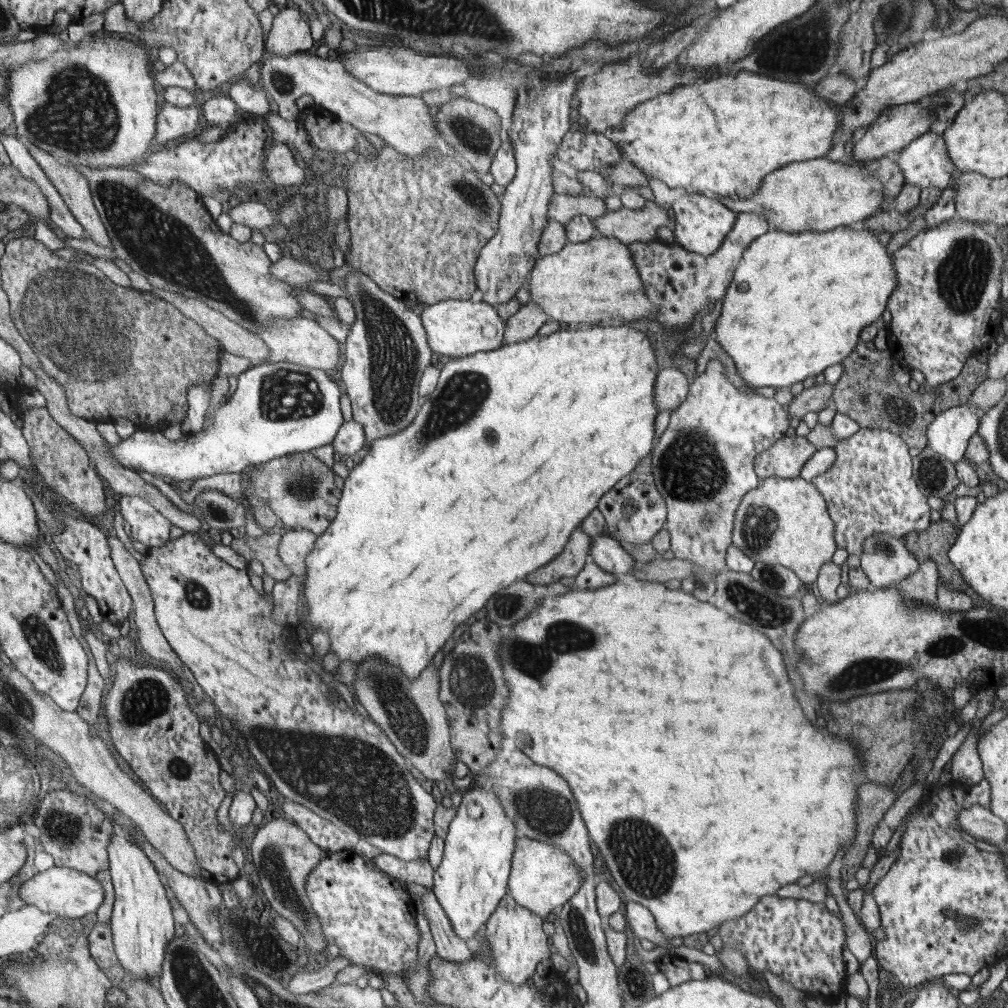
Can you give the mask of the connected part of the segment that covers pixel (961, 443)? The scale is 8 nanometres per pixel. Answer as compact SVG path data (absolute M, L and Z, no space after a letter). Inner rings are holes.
M970 404L955 406L938 413L926 429L925 446L932 448L952 465L968 454L970 437L978 434L982 410Z

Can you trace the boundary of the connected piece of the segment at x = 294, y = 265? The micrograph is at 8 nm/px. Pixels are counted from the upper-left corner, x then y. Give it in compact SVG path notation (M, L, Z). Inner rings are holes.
M286 255L270 266L270 274L280 278L283 282L306 288L308 284L318 280L324 280L325 273L319 268L308 264L300 264L296 259Z

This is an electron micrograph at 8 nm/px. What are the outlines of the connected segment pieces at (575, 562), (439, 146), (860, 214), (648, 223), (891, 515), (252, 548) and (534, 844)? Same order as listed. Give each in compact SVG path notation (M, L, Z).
M580 528L573 530L565 550L554 557L548 565L541 566L534 573L530 573L524 580L528 580L533 585L550 585L564 577L575 577L591 560L592 538L593 536L586 535Z
M298 52L287 58L282 56L268 55L261 63L260 67L260 84L269 95L270 101L278 107L279 116L290 122L299 121L299 111L296 106L297 98L308 94L315 100L315 105L320 106L324 111L332 114L341 123L350 124L362 132L370 132L376 134L384 140L386 145L390 145L402 154L410 155L428 155L428 149L432 151L440 151L442 155L455 155L454 148L442 138L441 131L437 129L436 119L430 116L430 105L424 99L415 96L398 96L390 94L382 94L375 91L368 83L362 82L361 79L354 78L354 74L350 74L350 70L346 70L346 66L340 61L323 60L317 55L308 54L308 52Z
M824 157L793 162L770 173L754 196L734 202L738 214L762 214L771 230L826 232L877 214L884 201L884 186L874 174L866 172L866 164L844 164Z
M654 201L630 210L622 207L617 211L604 213L592 219L598 234L618 238L622 243L630 245L638 241L658 240L657 228L671 226L672 213Z
M860 427L856 434L838 441L834 448L835 462L821 476L816 476L811 481L830 512L829 516L834 524L834 540L838 548L846 548L848 554L858 556L863 552L865 540L872 536L886 534L894 539L902 539L930 526L931 508L927 497L913 478L913 458L908 452L909 448L907 442L893 432L866 427Z
M267 531L260 538L251 538L248 535L244 538L234 538L230 542L230 546L249 562L258 560L262 564L264 572L274 580L285 581L288 577L293 576L293 571L281 558L281 542L280 534Z
M528 837L517 838L517 852L513 858L508 893L528 910L543 918L552 916L574 893L578 893L583 882L585 879L582 878L582 870L578 868L574 858L570 858L570 854L566 854L560 846Z

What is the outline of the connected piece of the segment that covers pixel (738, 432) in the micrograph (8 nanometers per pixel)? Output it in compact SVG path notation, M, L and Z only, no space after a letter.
M710 360L704 373L690 384L686 400L670 413L670 423L658 437L651 454L657 490L669 510L664 529L670 536L670 550L676 558L690 560L700 570L712 575L726 569L726 554L733 542L737 509L745 495L760 484L761 479L754 471L757 456L780 441L790 427L790 416L784 406L774 398L740 392L726 373L719 360Z

